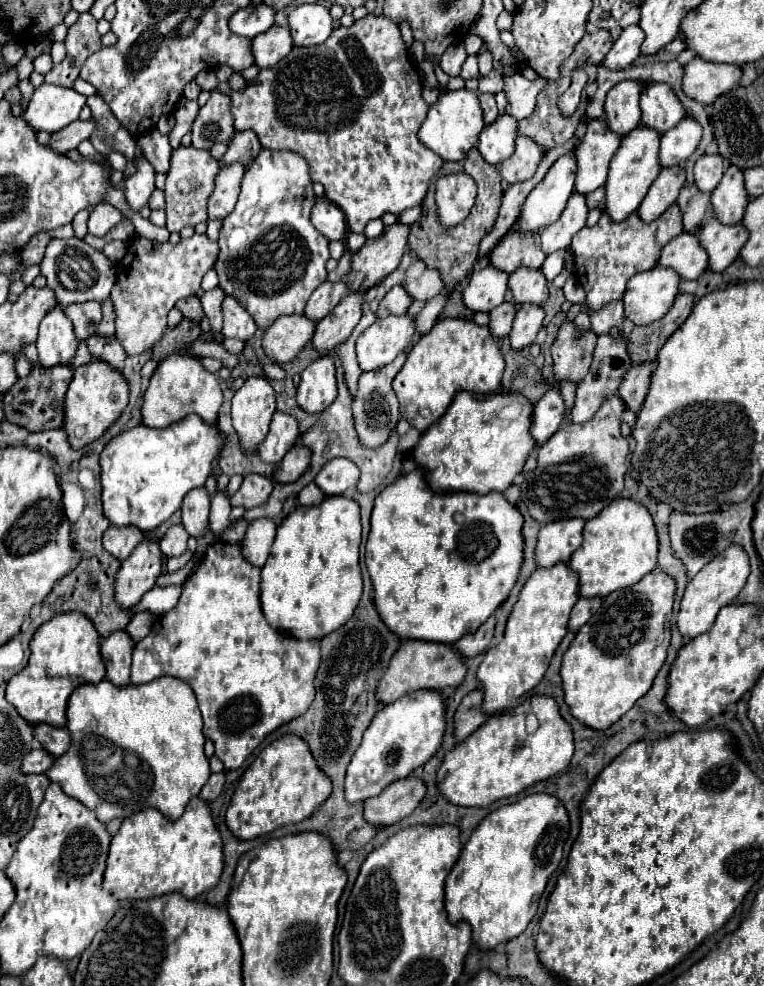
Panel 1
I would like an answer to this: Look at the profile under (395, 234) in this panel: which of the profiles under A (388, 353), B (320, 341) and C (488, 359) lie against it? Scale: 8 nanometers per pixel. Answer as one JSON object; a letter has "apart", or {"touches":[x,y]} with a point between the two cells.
{"A":"apart","B":{"touches":[357,290]},"C":"apart"}

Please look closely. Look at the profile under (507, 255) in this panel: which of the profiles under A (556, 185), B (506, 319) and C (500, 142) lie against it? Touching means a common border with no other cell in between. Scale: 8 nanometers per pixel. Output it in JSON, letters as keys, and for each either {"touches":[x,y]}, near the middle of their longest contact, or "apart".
{"A":{"touches":[528,231]},"B":"apart","C":"apart"}

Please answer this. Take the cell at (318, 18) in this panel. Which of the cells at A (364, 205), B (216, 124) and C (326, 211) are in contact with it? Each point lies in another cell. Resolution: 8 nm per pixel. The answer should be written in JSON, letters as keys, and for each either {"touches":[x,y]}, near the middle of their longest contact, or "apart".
{"A":{"touches":[318,43]},"B":"apart","C":"apart"}

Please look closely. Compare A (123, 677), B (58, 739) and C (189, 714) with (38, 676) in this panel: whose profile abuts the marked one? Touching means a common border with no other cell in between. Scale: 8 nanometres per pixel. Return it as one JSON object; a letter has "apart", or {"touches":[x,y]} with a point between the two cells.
{"A":{"touches":[102,658]},"B":{"touches":[50,724]},"C":{"touches":[74,690]}}

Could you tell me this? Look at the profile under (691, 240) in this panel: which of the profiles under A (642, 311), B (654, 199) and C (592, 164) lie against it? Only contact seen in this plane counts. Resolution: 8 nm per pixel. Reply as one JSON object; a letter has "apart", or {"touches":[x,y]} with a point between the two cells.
{"A":{"touches":[673,269]},"B":"apart","C":"apart"}

